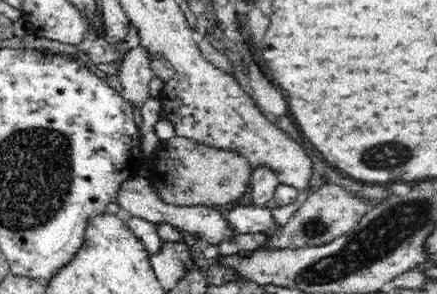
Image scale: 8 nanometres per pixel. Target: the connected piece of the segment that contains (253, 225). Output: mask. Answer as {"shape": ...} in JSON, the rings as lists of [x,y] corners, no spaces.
{"shape":[[[239,205],[228,212],[225,217],[227,223],[235,234],[257,234],[261,232],[267,237],[279,232],[280,226],[275,223],[275,218],[269,207],[259,205]]]}

